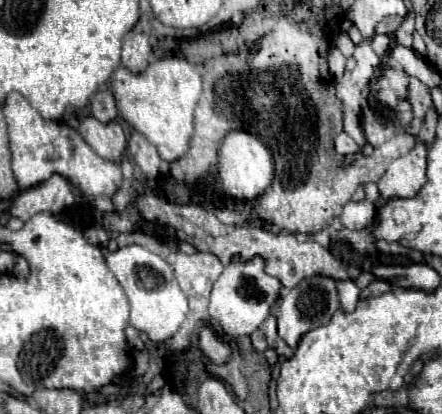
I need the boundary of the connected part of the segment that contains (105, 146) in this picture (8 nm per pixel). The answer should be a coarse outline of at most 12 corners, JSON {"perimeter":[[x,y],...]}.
{"perimeter":[[87,116],[79,132],[101,158],[121,162],[127,140],[119,122]]}

